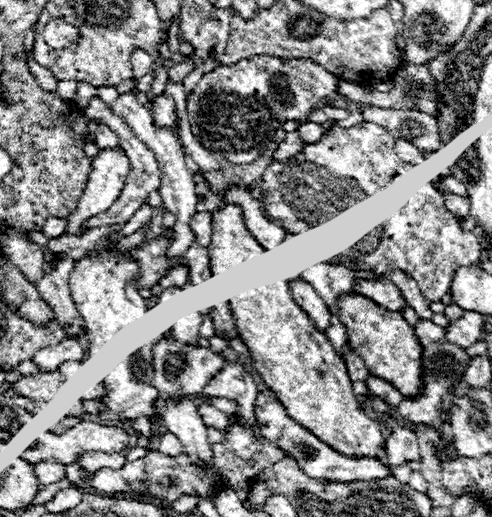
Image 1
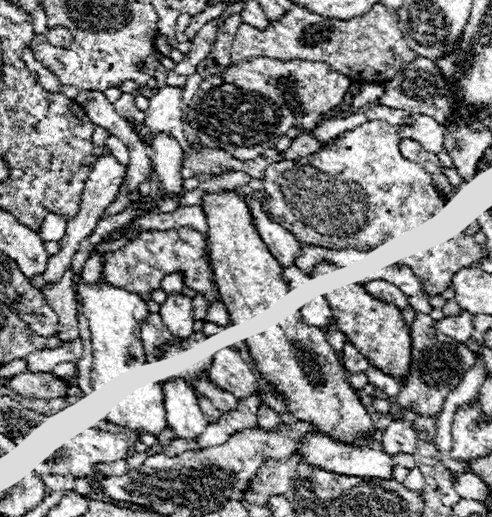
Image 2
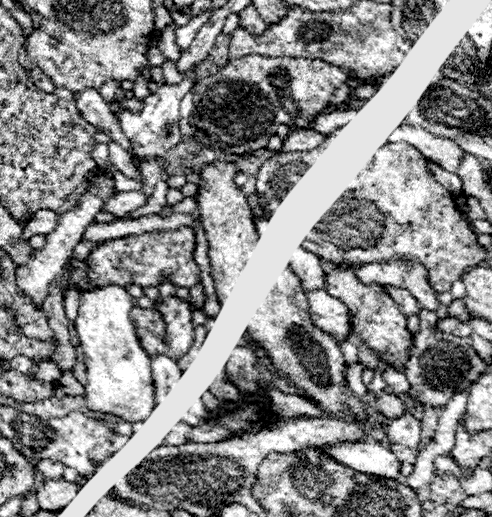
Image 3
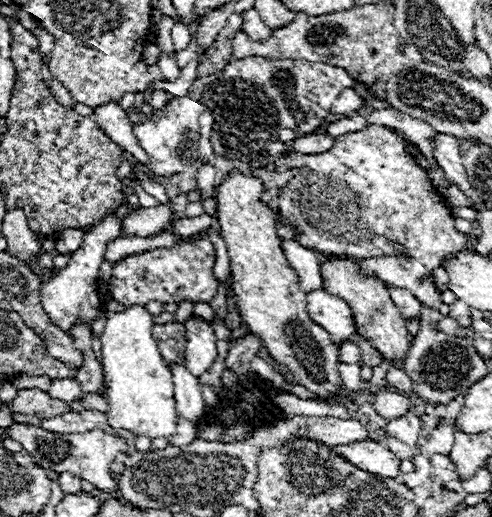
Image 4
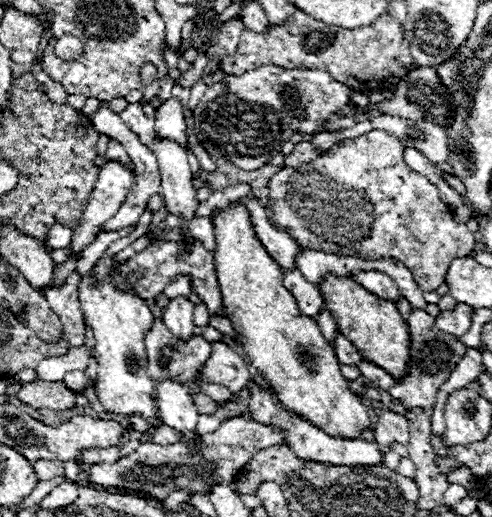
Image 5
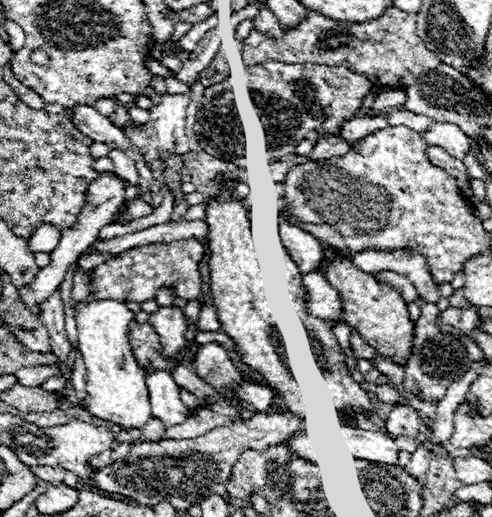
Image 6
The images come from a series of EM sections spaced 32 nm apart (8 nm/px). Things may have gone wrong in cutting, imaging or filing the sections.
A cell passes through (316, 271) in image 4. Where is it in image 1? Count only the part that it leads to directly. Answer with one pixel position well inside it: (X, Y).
(271, 237)

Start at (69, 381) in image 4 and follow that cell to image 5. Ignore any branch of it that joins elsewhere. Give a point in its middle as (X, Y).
(77, 381)

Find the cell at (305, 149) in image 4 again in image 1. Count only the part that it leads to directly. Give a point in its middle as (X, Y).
(293, 144)

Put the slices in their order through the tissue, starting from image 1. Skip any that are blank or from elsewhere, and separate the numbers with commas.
1, 5, 2, 6, 3, 4

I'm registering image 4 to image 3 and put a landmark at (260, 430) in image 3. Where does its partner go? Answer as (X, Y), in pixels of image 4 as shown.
(258, 428)

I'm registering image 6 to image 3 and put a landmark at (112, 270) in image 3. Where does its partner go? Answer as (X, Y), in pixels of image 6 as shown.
(112, 285)

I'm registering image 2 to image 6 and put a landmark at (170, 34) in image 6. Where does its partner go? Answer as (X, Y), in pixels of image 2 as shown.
(173, 24)

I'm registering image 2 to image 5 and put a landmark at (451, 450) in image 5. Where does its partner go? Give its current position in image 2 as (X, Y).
(459, 463)

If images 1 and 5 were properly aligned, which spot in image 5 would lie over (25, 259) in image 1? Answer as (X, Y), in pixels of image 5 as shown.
(33, 269)

